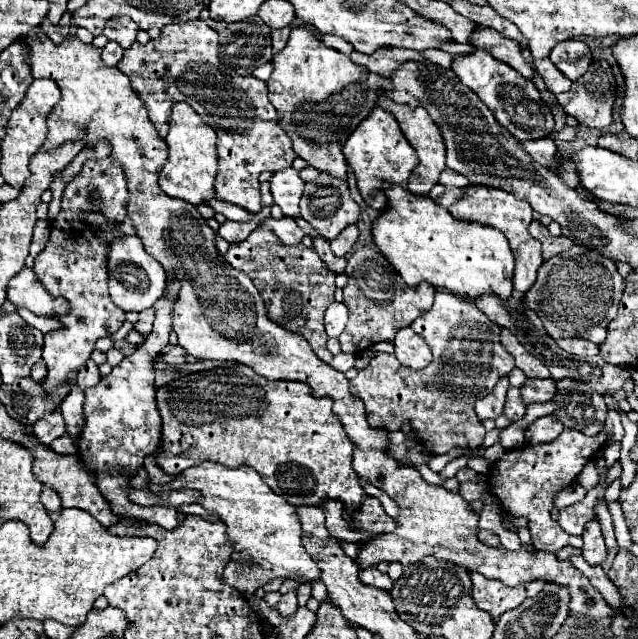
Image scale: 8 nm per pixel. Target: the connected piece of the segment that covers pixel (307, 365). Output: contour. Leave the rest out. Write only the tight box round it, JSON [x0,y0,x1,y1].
[21,28,617,618]

